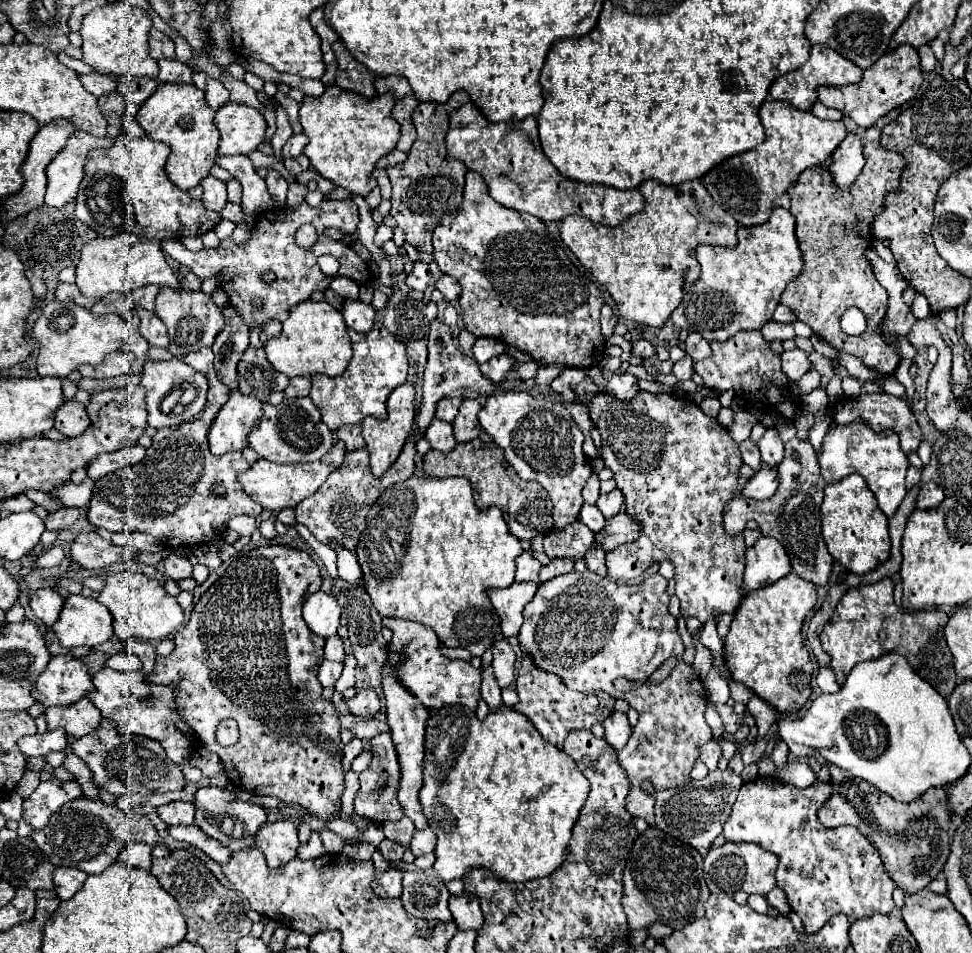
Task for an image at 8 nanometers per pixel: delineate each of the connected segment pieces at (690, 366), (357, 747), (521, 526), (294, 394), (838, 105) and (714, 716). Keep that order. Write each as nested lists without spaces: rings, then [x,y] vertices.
[[[684,356],[682,360],[678,360],[674,364],[674,376],[682,382],[682,380],[692,380],[694,376],[694,360],[690,356]]]
[[[352,738],[346,746],[344,746],[344,770],[350,770],[350,764],[352,764],[352,760],[358,756],[362,752],[362,742],[360,742],[360,738]]]
[[[470,440],[464,444],[456,444],[448,456],[438,454],[436,450],[430,450],[424,456],[424,472],[434,478],[450,478],[450,476],[466,476],[472,482],[474,498],[480,508],[498,506],[504,512],[504,520],[510,528],[510,532],[518,540],[532,540],[536,536],[546,536],[552,526],[552,502],[542,486],[538,482],[524,482],[516,470],[506,462],[502,448],[498,448],[494,442],[482,442],[482,440]]]
[[[292,378],[284,390],[284,396],[286,398],[302,398],[302,396],[310,394],[310,388],[312,388],[310,378]]]
[[[902,44],[896,50],[890,50],[886,56],[882,56],[870,70],[862,74],[862,80],[848,86],[822,86],[816,88],[818,102],[822,102],[828,108],[842,110],[846,116],[850,116],[860,128],[870,128],[880,116],[888,114],[892,108],[902,106],[914,94],[918,92],[922,84],[922,68],[916,48]]]
[[[708,700],[708,704],[706,704],[706,722],[708,722],[710,728],[714,730],[714,734],[722,736],[722,718],[718,716],[718,712],[716,712],[716,708],[714,708],[714,702],[710,702],[710,700]]]

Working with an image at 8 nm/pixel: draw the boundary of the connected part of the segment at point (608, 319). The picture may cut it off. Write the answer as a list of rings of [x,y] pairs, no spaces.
[[[608,304],[602,306],[602,318],[600,318],[600,322],[602,322],[602,334],[610,336],[614,332],[614,326],[616,326],[616,312]]]

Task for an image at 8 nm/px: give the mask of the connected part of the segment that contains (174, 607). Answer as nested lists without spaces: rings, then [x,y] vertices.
[[[118,572],[106,580],[104,590],[98,596],[98,602],[104,604],[114,616],[114,634],[122,641],[142,640],[142,642],[158,642],[174,634],[182,620],[184,612],[174,596],[164,590],[164,584],[148,578],[140,572]]]

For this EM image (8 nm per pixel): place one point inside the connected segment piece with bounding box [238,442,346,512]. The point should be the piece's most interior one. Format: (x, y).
(274, 486)

